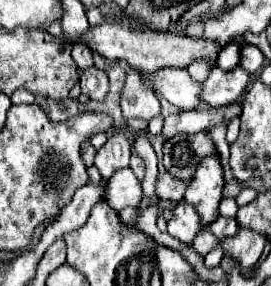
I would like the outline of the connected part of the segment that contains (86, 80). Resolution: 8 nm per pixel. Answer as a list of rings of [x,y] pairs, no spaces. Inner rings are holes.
[[[90,67],[90,69],[82,71],[80,87],[82,87],[82,93],[88,95],[94,101],[104,101],[106,93],[110,89],[108,77],[100,69],[96,69],[96,67]]]

